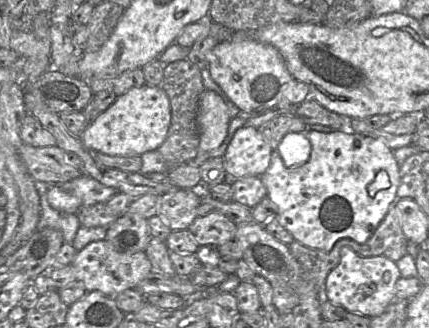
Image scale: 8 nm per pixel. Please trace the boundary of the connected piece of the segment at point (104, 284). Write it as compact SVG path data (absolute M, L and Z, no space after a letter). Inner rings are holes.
M107 240L93 241L77 251L71 263L75 279L83 283L87 292L100 291L114 298L118 293L136 288L153 272L152 265L145 252L127 254L117 251Z

